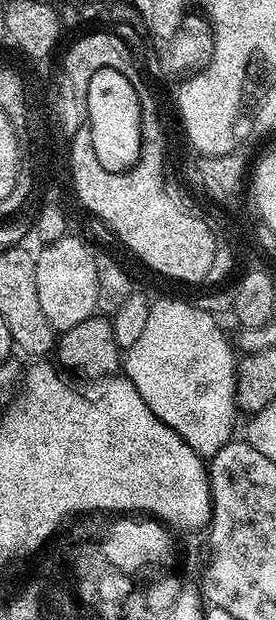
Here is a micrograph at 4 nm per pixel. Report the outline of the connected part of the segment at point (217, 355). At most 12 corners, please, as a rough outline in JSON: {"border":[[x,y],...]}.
{"border":[[154,301],[121,364],[190,448],[232,439],[237,356],[215,318]]}

